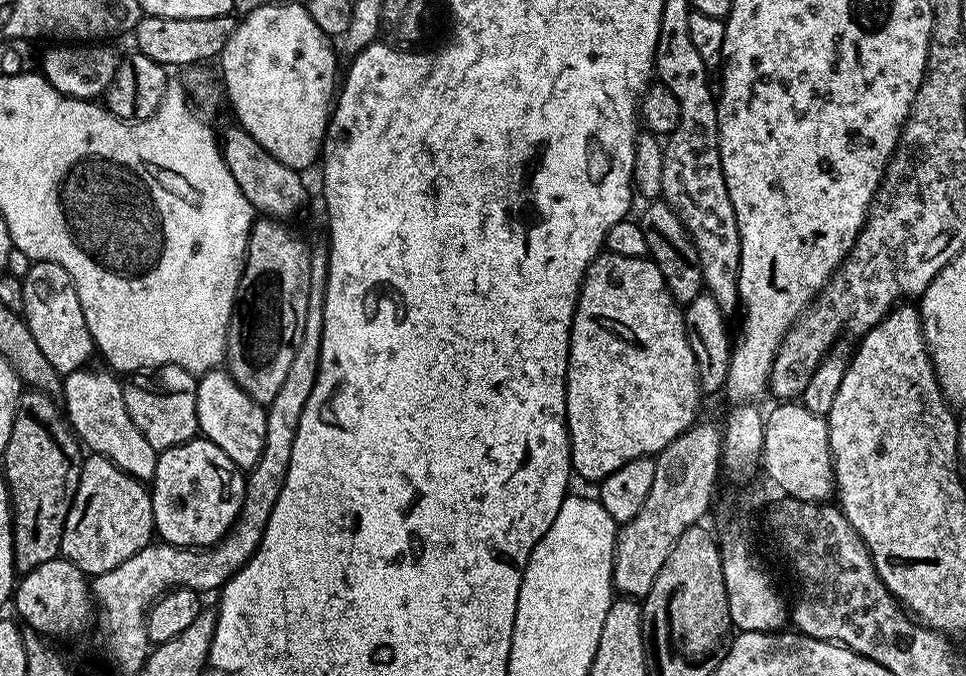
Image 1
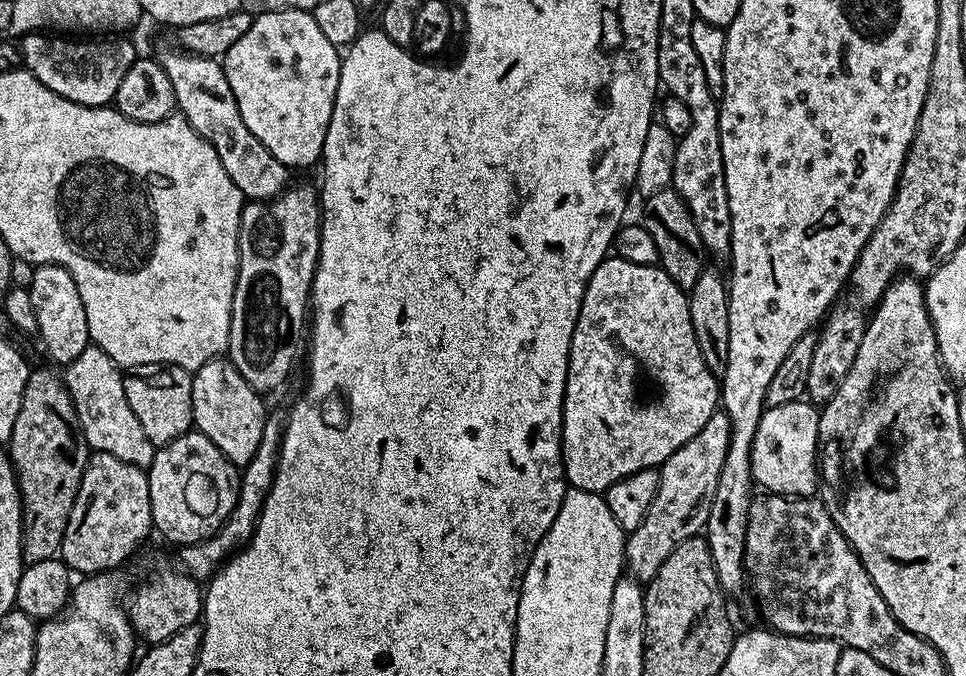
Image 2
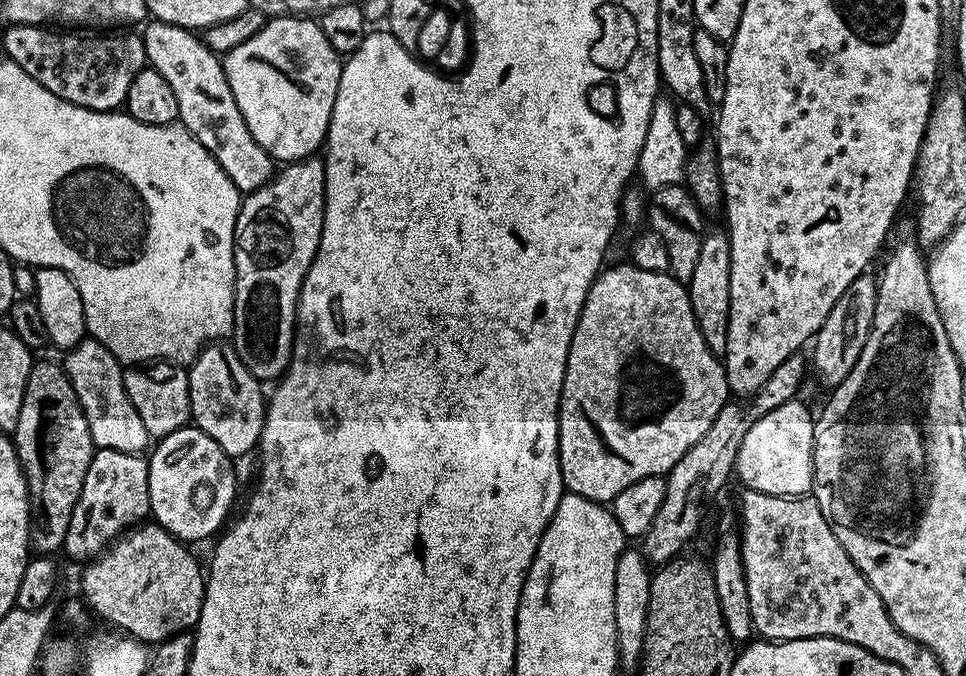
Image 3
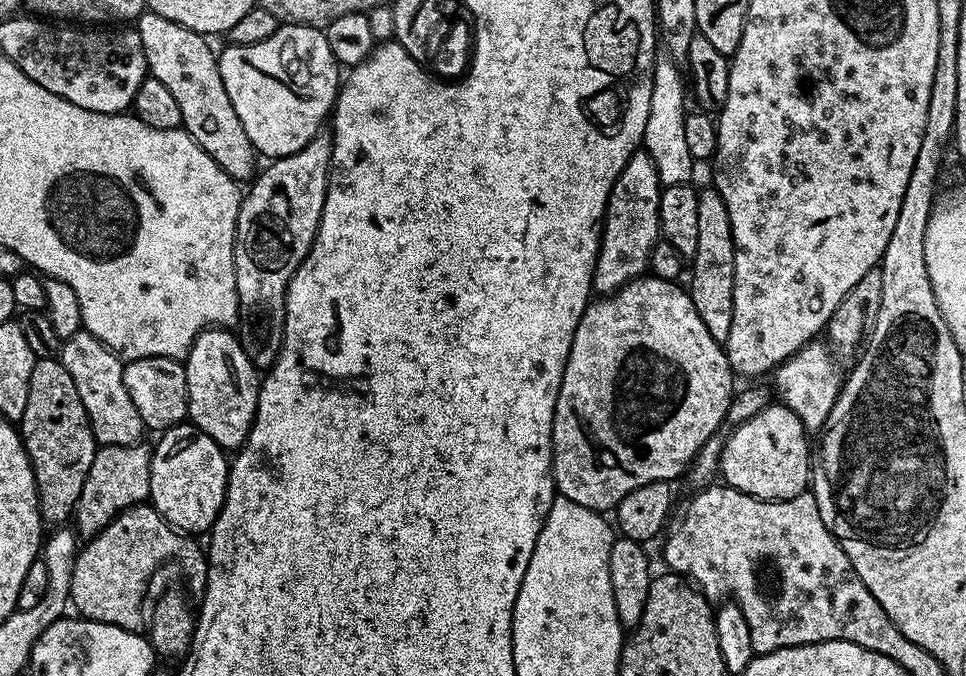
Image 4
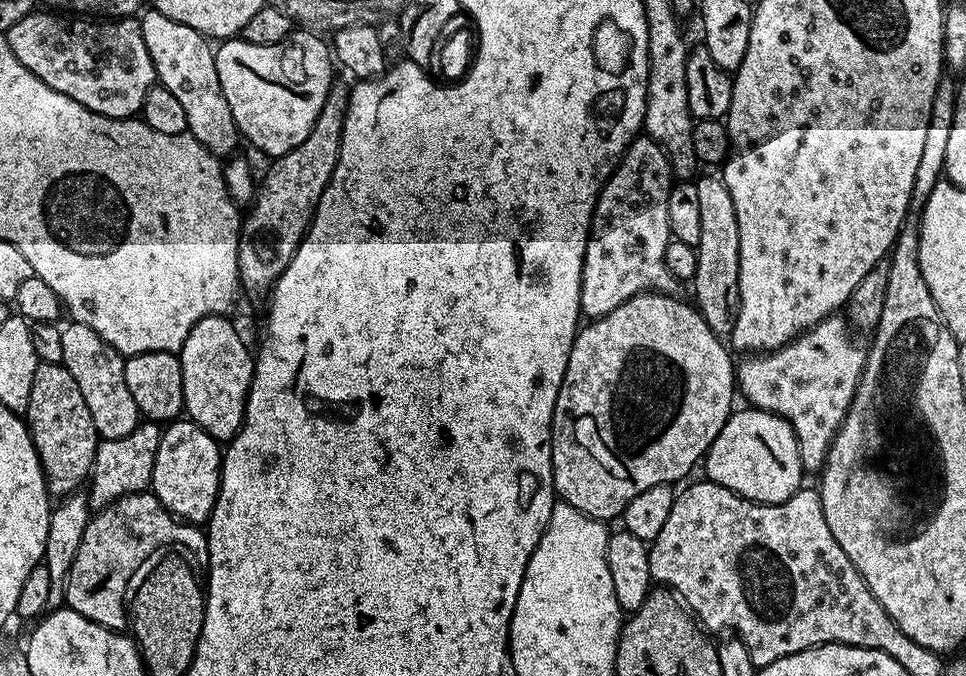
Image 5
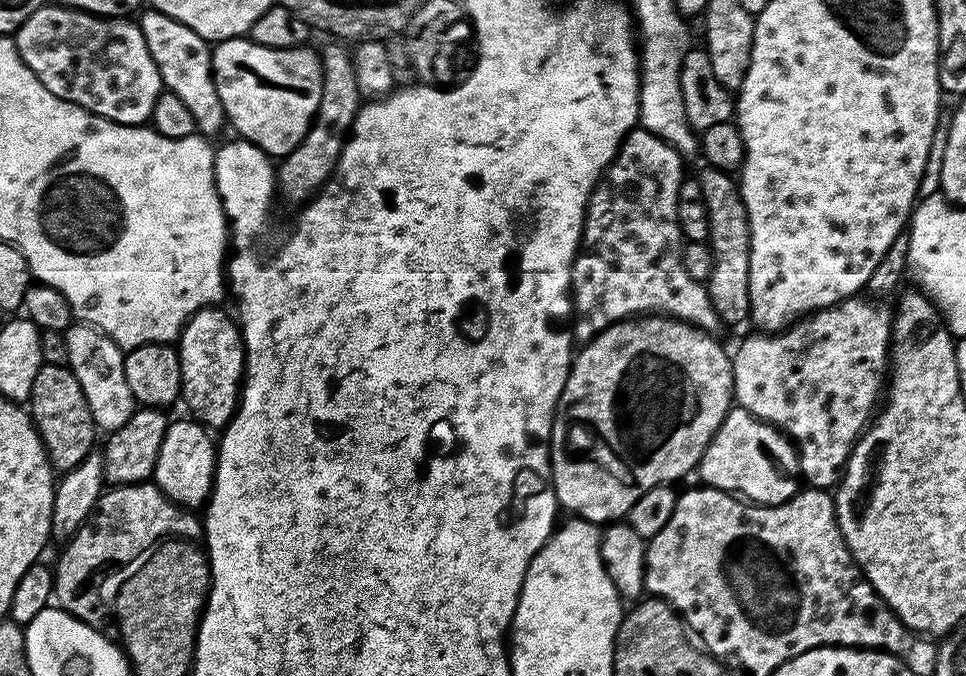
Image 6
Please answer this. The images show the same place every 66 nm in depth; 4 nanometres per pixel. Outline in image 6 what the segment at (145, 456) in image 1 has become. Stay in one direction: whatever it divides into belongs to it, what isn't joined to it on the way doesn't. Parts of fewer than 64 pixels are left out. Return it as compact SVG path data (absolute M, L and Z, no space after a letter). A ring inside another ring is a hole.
M72 322L63 333L68 351L68 367L72 369L74 378L78 378L82 394L86 394L86 406L90 406L92 421L101 433L118 431L126 426L126 422L130 422L138 407L130 390L130 382L126 382L125 349L119 348L106 333L98 331L93 324Z

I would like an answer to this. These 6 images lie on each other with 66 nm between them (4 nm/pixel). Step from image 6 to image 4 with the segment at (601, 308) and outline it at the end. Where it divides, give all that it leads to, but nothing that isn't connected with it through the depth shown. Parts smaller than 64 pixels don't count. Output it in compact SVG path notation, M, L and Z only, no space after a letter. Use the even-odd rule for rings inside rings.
M637 150L626 162L622 174L610 190L604 211L600 252L592 272L592 286L597 293L611 294L649 271L648 259L660 235L660 194L662 185L650 154Z

